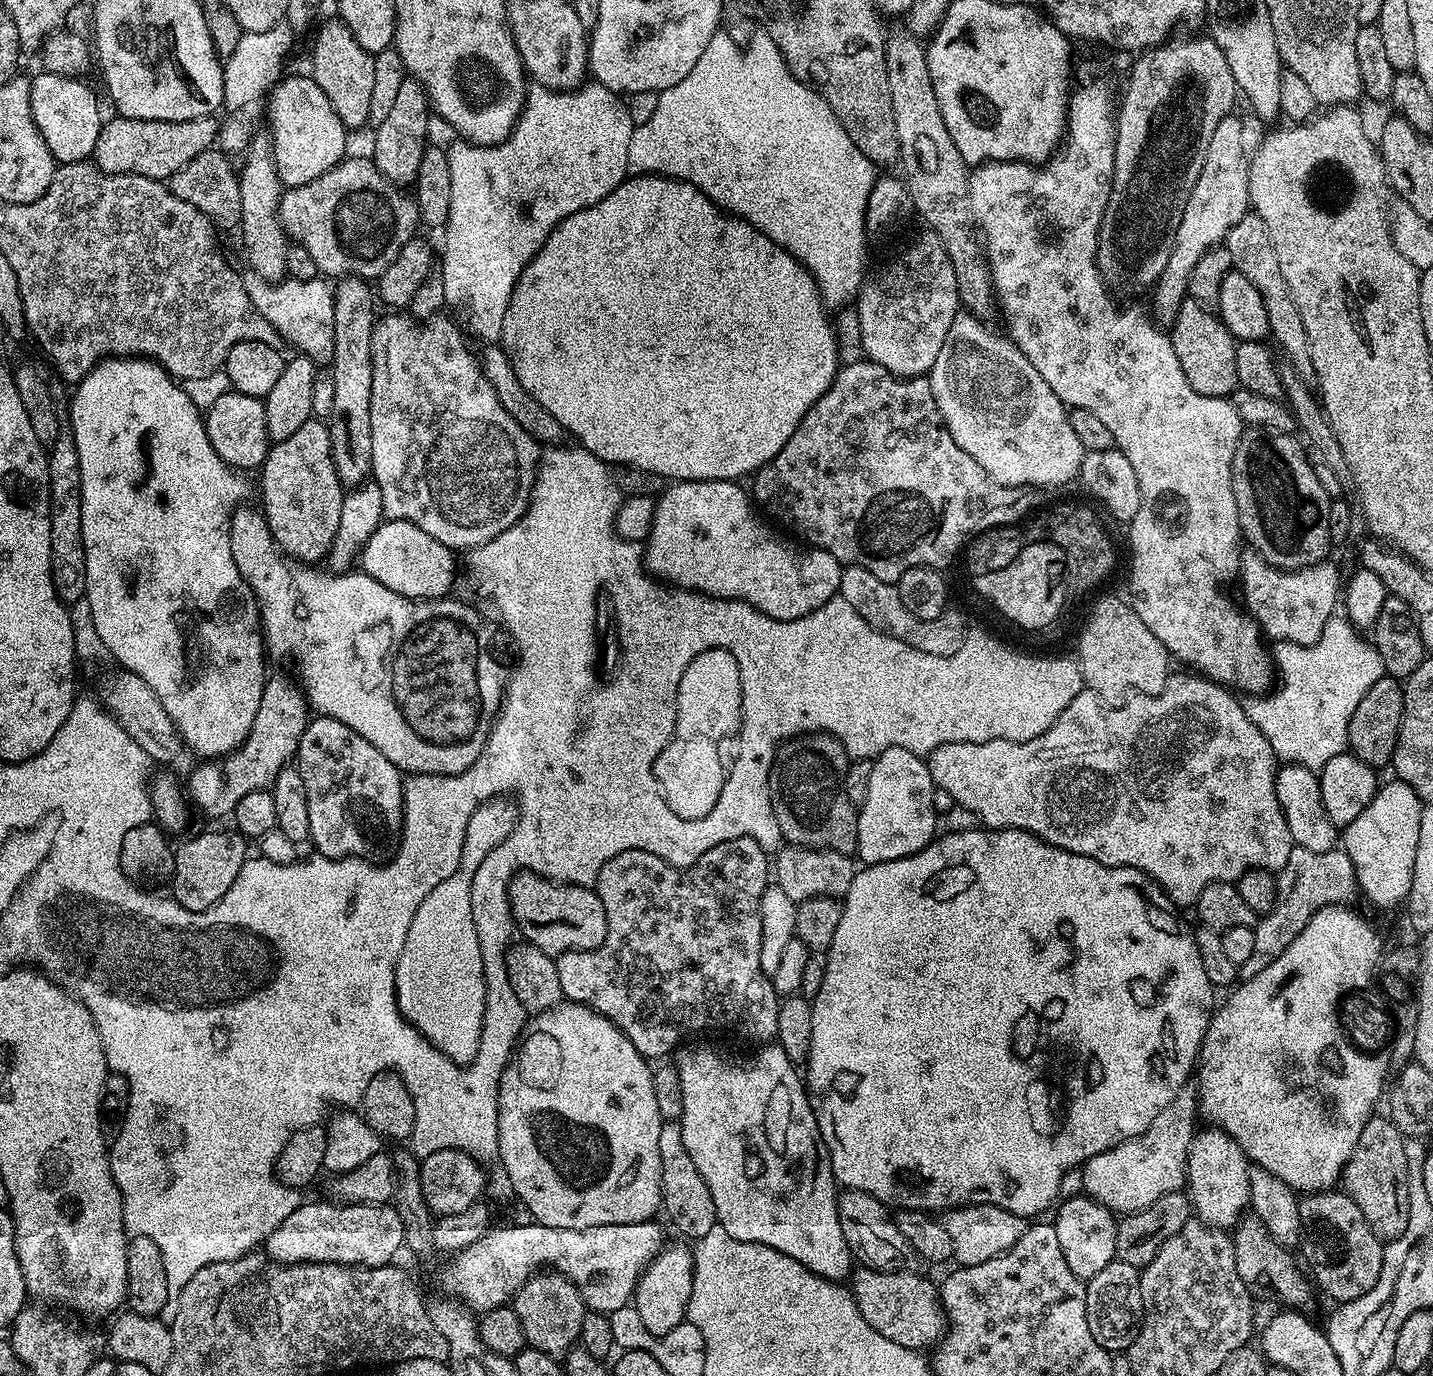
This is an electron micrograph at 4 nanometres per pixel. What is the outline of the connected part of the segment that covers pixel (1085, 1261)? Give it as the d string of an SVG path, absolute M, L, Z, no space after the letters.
M1083 1194L1072 1196L1064 1205L1062 1204L1055 1209L1057 1212L1054 1227L1058 1234L1058 1243L1062 1246L1066 1266L1070 1266L1070 1270L1079 1280L1087 1282L1090 1278L1094 1278L1094 1274L1098 1274L1098 1270L1102 1270L1116 1259L1118 1216L1106 1206L1099 1204L1097 1200L1092 1200Z

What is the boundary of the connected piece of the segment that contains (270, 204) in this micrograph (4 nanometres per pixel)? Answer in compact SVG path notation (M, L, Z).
M253 135L242 156L244 165L238 168L242 190L242 218L238 235L244 243L244 254L253 273L264 280L279 282L286 276L286 250L290 243L280 225L280 194L282 185L276 173L271 135Z

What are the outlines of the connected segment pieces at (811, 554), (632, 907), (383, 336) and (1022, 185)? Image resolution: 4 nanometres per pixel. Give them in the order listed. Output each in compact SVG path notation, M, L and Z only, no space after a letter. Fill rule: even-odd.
M681 480L669 483L656 500L654 522L646 541L646 547L642 552L642 560L646 565L647 571L669 585L687 588L690 592L700 592L704 596L713 596L719 600L744 600L750 606L757 608L762 614L766 614L775 620L797 620L814 610L818 610L818 606L826 606L826 602L830 602L830 598L839 593L841 564L829 552L821 548L808 546L805 547L805 552L800 548L791 548L786 541L779 540L756 517L755 511L757 512L757 509L754 507L750 496L744 493L736 482L730 480Z
M740 837L733 841L722 842L714 846L698 858L696 864L689 868L675 868L662 858L650 854L646 850L626 850L606 862L602 870L596 875L595 889L598 898L602 898L602 906L606 910L606 938L600 948L592 952L563 952L555 957L556 969L558 970L558 982L560 994L565 1001L577 1004L586 1004L595 1012L601 1012L610 1022L614 1022L634 1042L634 1046L646 1058L652 1056L664 1056L675 1053L681 1047L683 1036L691 1032L704 1032L707 1028L736 1028L740 1036L748 1040L760 1040L756 1042L772 1042L776 1040L778 1030L778 1010L780 1009L781 997L777 996L771 979L762 970L762 918L760 917L760 903L762 894L770 886L770 856L769 853L754 842L754 838Z
M411 314L381 315L372 329L372 393L370 394L370 450L372 451L372 474L378 489L382 492L382 506L384 515L389 520L405 520L418 530L426 530L430 538L442 542L453 550L476 550L479 544L488 544L495 536L504 531L515 529L516 524L525 519L529 511L532 498L532 487L536 485L536 469L540 466L542 455L541 445L535 438L526 434L510 414L506 414L502 402L498 402L498 394L494 394L494 386L484 377L484 370L480 367L477 353L468 349L464 341L465 333L452 320L433 318L419 321Z
M1084 68L1079 69L1078 80L1080 76L1080 85L1071 89L1068 98L1068 127L1066 135L1052 159L1047 161L1043 166L1034 164L1025 164L1022 160L998 160L973 167L970 172L968 181L968 195L972 198L972 209L976 215L976 222L979 231L982 233L982 243L986 249L988 265L992 271L992 287L996 293L999 311L1004 311L1004 316L1008 319L1007 333L1013 344L1018 346L1018 350L1022 350L1022 354L1026 354L1026 358L1030 358L1030 366L1034 366L1034 370L1038 370L1038 374L1042 374L1042 378L1046 378L1046 386L1050 386L1050 390L1054 390L1056 397L1064 403L1069 409L1081 408L1082 410L1090 410L1090 414L1095 414L1097 418L1102 418L1102 423L1106 425L1106 430L1110 430L1112 442L1115 447L1126 454L1126 458L1130 458L1130 466L1134 466L1134 474L1138 474L1138 486L1142 494L1142 502L1140 509L1134 519L1127 525L1128 528L1128 544L1132 547L1132 573L1128 576L1128 584L1132 587L1132 596L1130 595L1130 603L1134 611L1138 614L1138 618L1142 618L1142 622L1146 622L1146 627L1150 629L1150 634L1154 634L1154 638L1158 638L1158 642L1162 642L1162 646L1166 646L1169 657L1181 660L1184 664L1193 664L1195 671L1199 675L1213 680L1215 684L1231 686L1233 689L1241 688L1244 694L1264 694L1273 687L1274 684L1274 656L1271 651L1268 652L1263 648L1266 644L1265 637L1262 635L1259 624L1253 622L1243 611L1236 612L1229 604L1227 598L1220 592L1220 583L1223 582L1231 573L1232 575L1239 569L1242 559L1242 551L1240 552L1240 544L1242 545L1242 533L1240 531L1240 519L1238 518L1238 502L1234 502L1234 490L1232 489L1232 463L1234 462L1234 454L1236 447L1242 435L1242 425L1238 418L1238 410L1234 410L1231 399L1222 396L1207 396L1206 394L1198 394L1198 390L1194 390L1194 386L1190 386L1190 382L1186 382L1186 374L1182 374L1182 366L1178 366L1178 354L1174 354L1174 346L1172 345L1171 335L1153 317L1150 315L1149 309L1144 308L1140 304L1128 304L1125 308L1119 308L1112 301L1113 293L1110 291L1109 285L1105 284L1100 271L1096 268L1096 247L1098 246L1098 234L1100 233L1100 220L1104 216L1104 208L1108 204L1108 199L1112 193L1112 179L1114 178L1114 154L1116 153L1116 117L1114 111L1114 100L1112 104L1112 88L1108 85L1108 80L1104 77L1104 72L1100 68Z

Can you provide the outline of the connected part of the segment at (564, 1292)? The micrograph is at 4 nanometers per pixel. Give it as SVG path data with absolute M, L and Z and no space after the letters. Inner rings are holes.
M551 1270L536 1273L528 1279L513 1296L512 1307L522 1322L527 1347L556 1359L563 1357L579 1341L582 1318L588 1311L580 1291L565 1276Z

